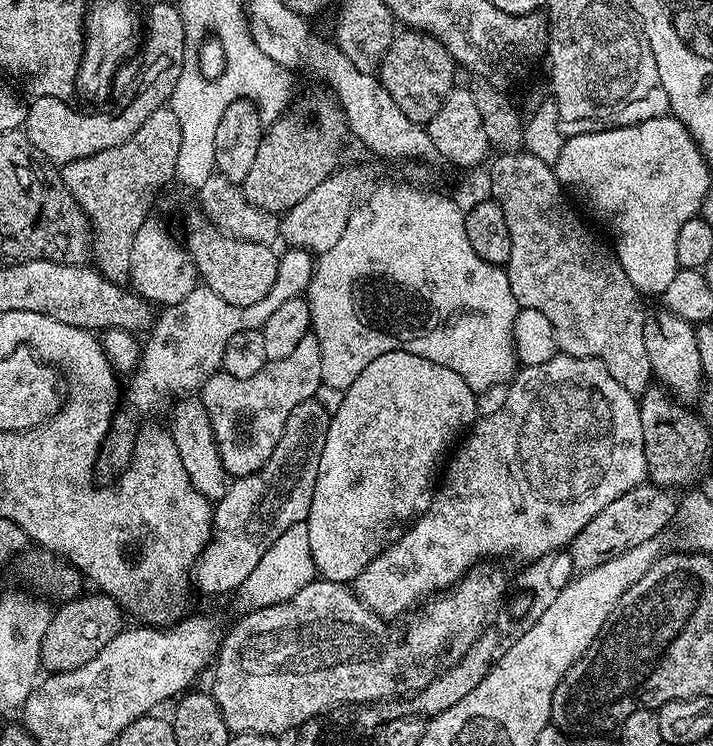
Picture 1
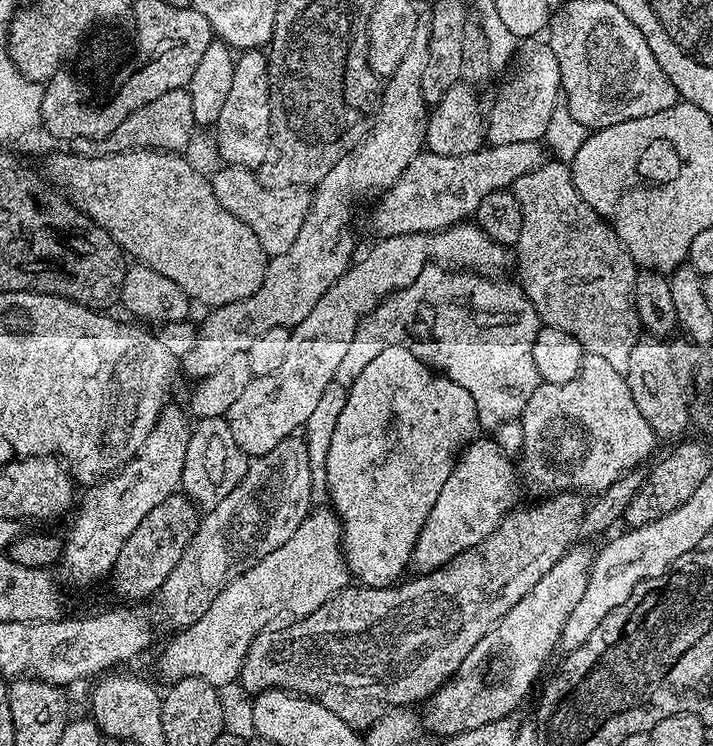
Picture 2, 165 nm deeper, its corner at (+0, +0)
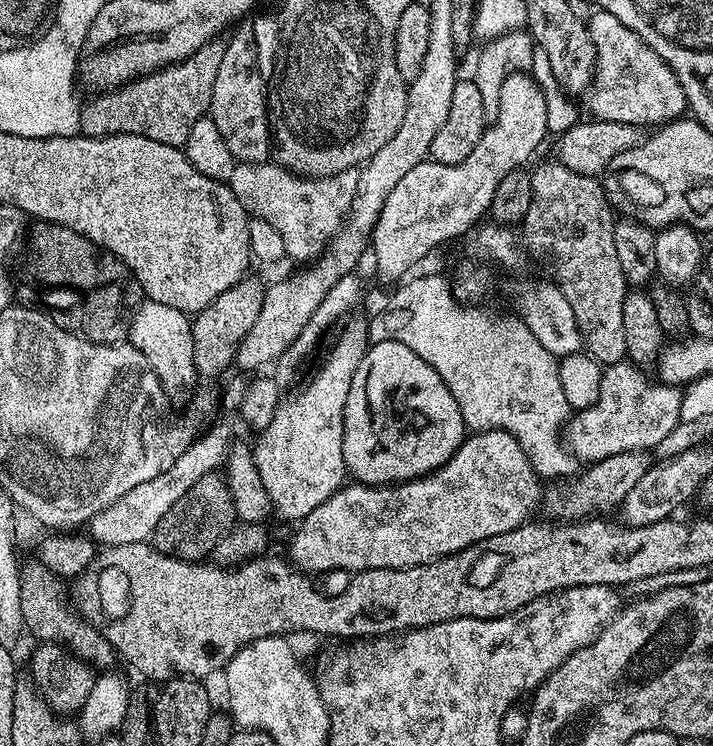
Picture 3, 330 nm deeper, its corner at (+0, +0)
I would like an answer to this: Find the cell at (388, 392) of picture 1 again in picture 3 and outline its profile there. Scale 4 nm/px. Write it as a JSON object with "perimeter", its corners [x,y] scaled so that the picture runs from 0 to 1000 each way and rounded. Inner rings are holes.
{"perimeter":[[[541,457],[520,462],[502,485],[491,528],[485,528],[480,614],[488,626],[487,637],[506,649],[562,649],[567,643],[586,643],[614,630],[642,603],[654,587],[648,550],[637,539],[637,528],[626,512],[579,469],[561,458]]]}

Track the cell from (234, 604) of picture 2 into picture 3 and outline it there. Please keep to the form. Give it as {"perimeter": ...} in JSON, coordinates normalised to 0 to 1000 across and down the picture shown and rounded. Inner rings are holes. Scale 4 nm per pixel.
{"perimeter":[[[704,576],[669,579],[652,587],[642,598],[642,603],[619,627],[602,633],[597,638],[590,638],[586,643],[567,643],[562,649],[506,649],[494,646],[468,661],[463,668],[457,668],[457,673],[452,673],[452,678],[446,678],[446,684],[435,684],[435,689],[429,689],[429,694],[414,704],[415,714],[410,718],[410,745],[407,744],[407,751],[428,769],[439,769],[438,767],[488,767],[487,769],[498,769],[512,767],[520,761],[578,761],[579,759],[592,759],[610,751],[619,751],[627,745],[638,745],[640,741],[654,737],[670,727],[686,724],[698,716],[710,716],[736,701],[745,693],[741,690],[756,676],[759,680],[760,654],[757,660],[757,647],[760,647],[759,639],[748,627],[743,614],[715,580]]]}

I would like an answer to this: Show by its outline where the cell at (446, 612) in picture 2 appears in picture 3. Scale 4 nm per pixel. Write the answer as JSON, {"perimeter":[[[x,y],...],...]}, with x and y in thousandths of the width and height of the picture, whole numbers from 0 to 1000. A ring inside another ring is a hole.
{"perimeter":[[[878,603],[872,609],[861,609],[849,617],[837,617],[826,621],[825,627],[812,634],[806,641],[798,642],[792,654],[767,655],[766,681],[769,676],[770,693],[784,694],[787,698],[816,697],[835,693],[837,689],[847,689],[851,681],[863,682],[884,662],[884,655],[912,630],[917,621],[917,611],[913,605]]]}

